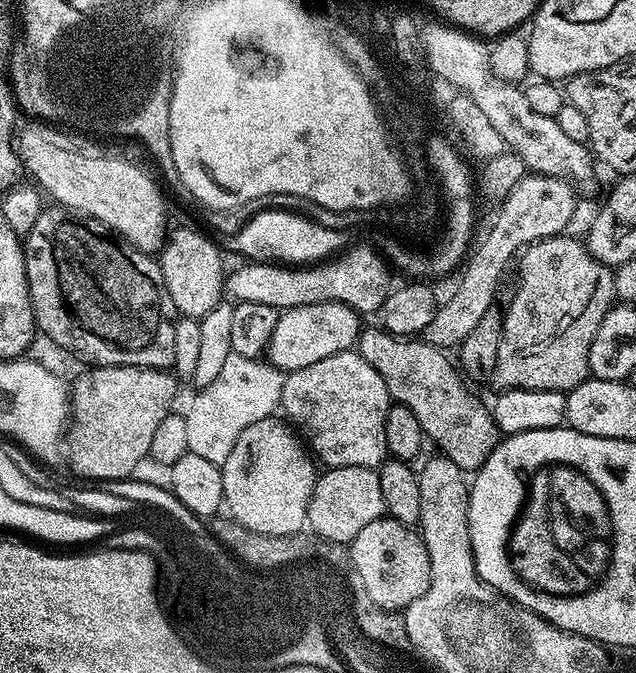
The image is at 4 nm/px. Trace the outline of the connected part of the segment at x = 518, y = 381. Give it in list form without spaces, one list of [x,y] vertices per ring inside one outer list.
[[[568,235],[537,240],[519,253],[516,289],[508,300],[508,309],[505,307],[502,312],[502,342],[490,377],[491,383],[497,384],[497,389],[554,390],[567,394],[574,390],[574,386],[589,379],[590,342],[594,342],[594,334],[598,334],[602,318],[606,318],[617,299],[614,272],[588,253],[588,245],[583,239],[575,240]]]

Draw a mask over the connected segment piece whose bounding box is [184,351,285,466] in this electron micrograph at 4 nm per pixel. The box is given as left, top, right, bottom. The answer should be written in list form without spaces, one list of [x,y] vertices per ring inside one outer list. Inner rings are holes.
[[[232,351],[214,382],[201,387],[189,401],[184,413],[188,451],[222,466],[230,456],[238,435],[247,426],[271,419],[279,411],[284,385],[285,373],[279,368],[261,359],[244,358]]]

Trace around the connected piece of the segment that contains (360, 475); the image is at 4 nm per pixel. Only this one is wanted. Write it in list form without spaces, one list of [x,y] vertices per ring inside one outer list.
[[[342,466],[328,468],[317,475],[308,507],[307,527],[311,535],[348,546],[354,538],[358,538],[358,534],[368,523],[382,515],[385,515],[382,482],[377,469]]]

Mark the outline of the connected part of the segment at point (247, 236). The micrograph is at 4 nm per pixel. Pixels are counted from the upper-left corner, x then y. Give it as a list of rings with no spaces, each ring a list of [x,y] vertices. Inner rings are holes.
[[[272,209],[253,216],[241,230],[227,239],[229,248],[256,262],[279,262],[302,266],[319,263],[343,251],[350,243],[347,231],[322,227],[311,218],[290,211]]]

